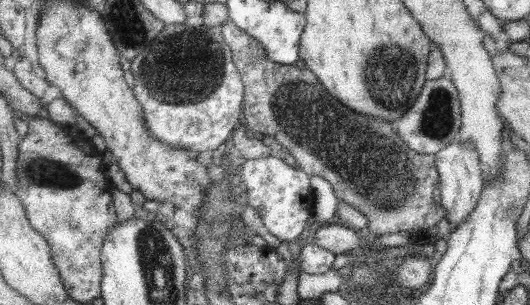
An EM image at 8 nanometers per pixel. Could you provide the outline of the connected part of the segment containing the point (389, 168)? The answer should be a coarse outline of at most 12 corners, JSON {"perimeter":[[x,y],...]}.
{"perimeter":[[229,19],[243,125],[367,217],[427,235],[434,155]]}

